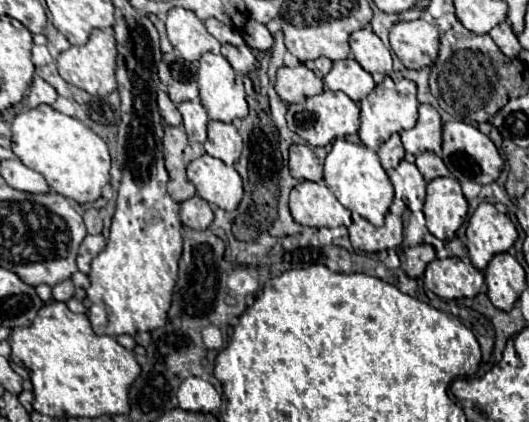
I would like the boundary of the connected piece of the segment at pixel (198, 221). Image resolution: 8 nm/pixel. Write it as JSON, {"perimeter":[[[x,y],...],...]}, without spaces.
{"perimeter":[[[194,195],[192,199],[180,203],[180,219],[184,225],[192,229],[206,229],[212,223],[214,213],[202,197]]]}

